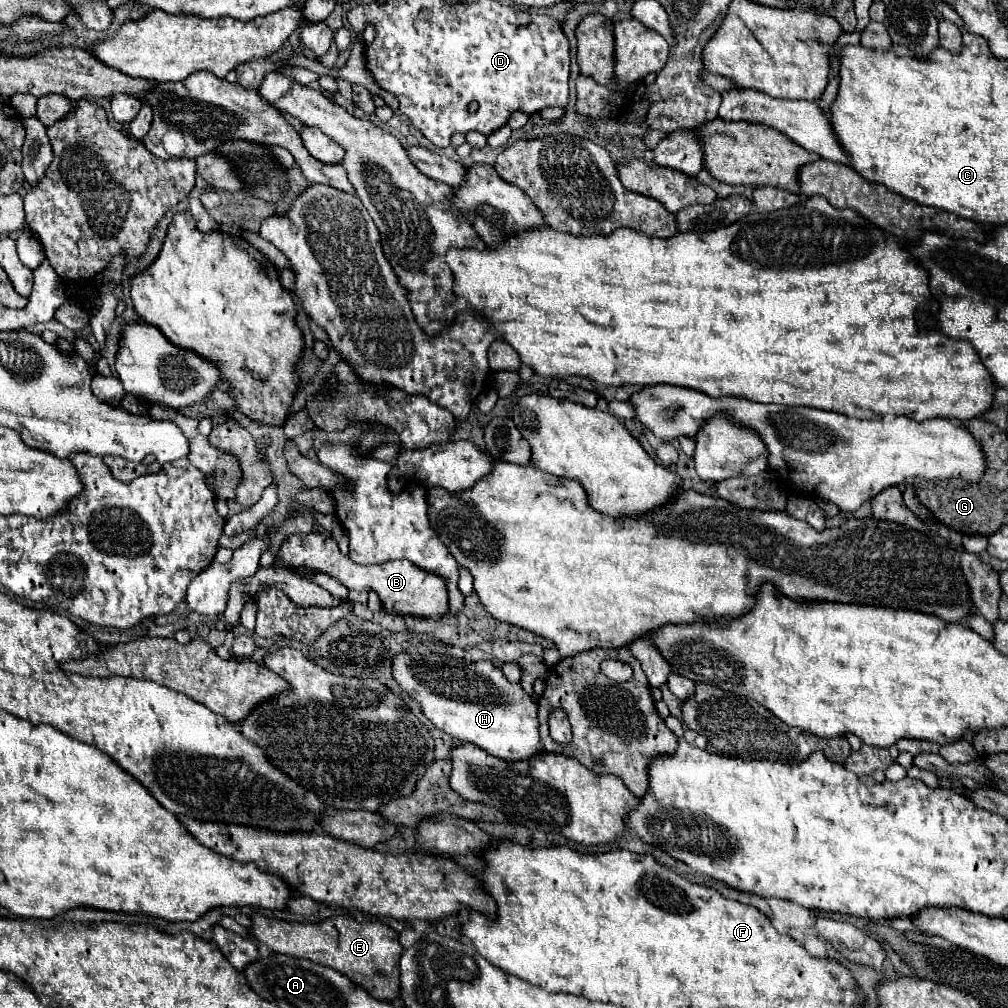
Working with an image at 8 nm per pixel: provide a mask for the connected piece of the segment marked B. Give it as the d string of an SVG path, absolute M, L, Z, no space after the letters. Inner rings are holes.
M310 532L310 534L294 534L286 538L280 544L280 550L274 558L276 568L310 568L312 572L318 574L328 574L330 578L338 580L344 584L348 590L356 592L376 592L380 598L380 604L388 614L394 616L408 616L410 612L422 612L424 616L444 616L448 610L448 594L446 594L446 584L440 576L426 574L418 566L406 562L406 560L394 560L394 562L384 562L384 564L374 564L374 566L360 566L354 564L348 556L344 556L334 538L322 536L320 532Z

